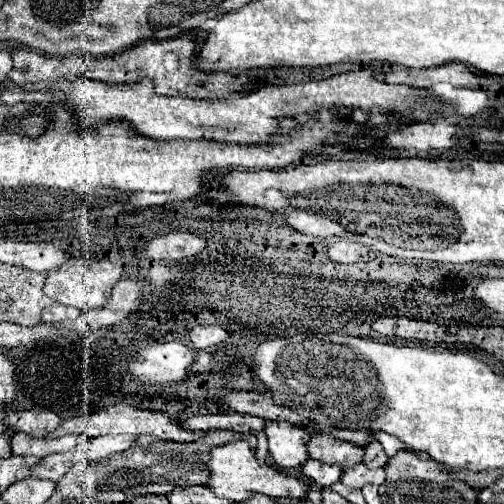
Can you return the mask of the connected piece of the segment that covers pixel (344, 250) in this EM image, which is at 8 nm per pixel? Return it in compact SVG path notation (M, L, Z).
M339 240L339 242L331 244L327 254L331 260L341 262L341 264L353 264L353 262L367 262L369 260L369 248L365 248L363 244L347 242L347 240Z

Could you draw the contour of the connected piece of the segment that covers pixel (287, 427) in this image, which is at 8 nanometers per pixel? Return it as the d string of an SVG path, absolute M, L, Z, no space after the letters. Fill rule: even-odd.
M265 422L265 434L269 440L269 454L281 468L299 468L307 458L305 444L311 432L289 422Z

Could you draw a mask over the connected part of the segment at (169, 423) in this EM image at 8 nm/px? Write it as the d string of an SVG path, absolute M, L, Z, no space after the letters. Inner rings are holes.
M113 404L105 410L99 410L89 416L77 416L65 420L55 432L49 432L49 438L63 436L63 434L83 434L83 436L103 436L103 434L131 434L131 436L155 436L159 440L175 440L175 442L193 442L199 438L197 432L181 432L177 424L163 412L153 412L153 410L141 410L129 404Z

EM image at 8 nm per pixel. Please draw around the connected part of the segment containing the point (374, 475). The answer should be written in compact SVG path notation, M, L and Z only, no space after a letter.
M357 464L357 466L349 468L349 470L343 470L343 474L341 474L341 482L345 486L357 488L357 490L361 490L367 484L383 484L383 480L385 480L385 472L383 470L381 472L373 472L369 468L365 468L365 464Z

